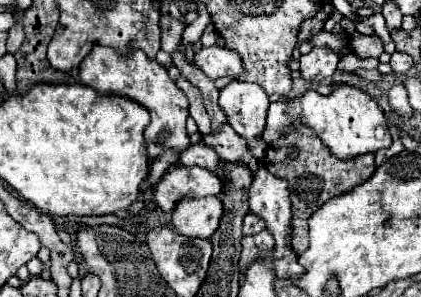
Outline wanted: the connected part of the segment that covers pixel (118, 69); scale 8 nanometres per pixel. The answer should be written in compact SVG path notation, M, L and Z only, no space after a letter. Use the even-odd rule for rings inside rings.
M95 43L91 53L83 59L79 67L79 81L83 85L97 89L99 93L125 95L149 109L151 123L145 129L145 143L151 161L165 149L177 149L177 151L187 149L189 145L189 137L185 131L185 121L189 117L187 97L169 77L167 69L159 65L155 59L149 59L141 49L129 49L127 55L121 55L113 47L103 47Z

